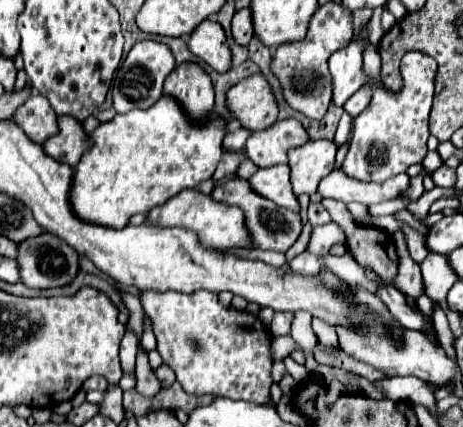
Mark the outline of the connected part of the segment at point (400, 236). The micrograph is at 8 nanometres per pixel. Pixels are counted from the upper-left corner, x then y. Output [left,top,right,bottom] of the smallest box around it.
[391,230,425,298]

